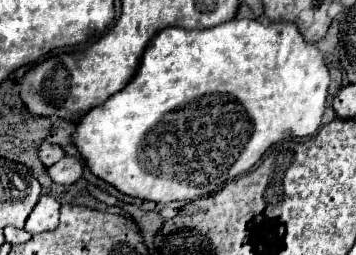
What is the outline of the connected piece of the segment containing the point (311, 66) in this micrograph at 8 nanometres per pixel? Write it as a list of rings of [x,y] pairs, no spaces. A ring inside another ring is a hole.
[[[230,20],[230,22],[224,22],[224,24],[208,28],[208,30],[164,28],[148,42],[148,48],[144,50],[140,68],[134,74],[134,78],[120,92],[112,94],[104,104],[88,110],[86,116],[80,118],[80,122],[72,134],[72,144],[78,148],[78,152],[82,154],[82,158],[88,164],[88,170],[94,176],[98,176],[100,180],[114,186],[118,192],[122,192],[126,196],[162,202],[162,204],[168,204],[174,200],[196,200],[196,198],[204,198],[204,196],[218,192],[222,188],[222,184],[228,182],[228,178],[236,178],[236,176],[248,172],[272,144],[276,144],[288,136],[292,136],[292,138],[314,136],[320,128],[320,120],[326,110],[328,84],[330,84],[330,74],[328,74],[322,52],[314,44],[306,44],[294,24],[276,22],[276,24],[266,26],[256,20]]]

